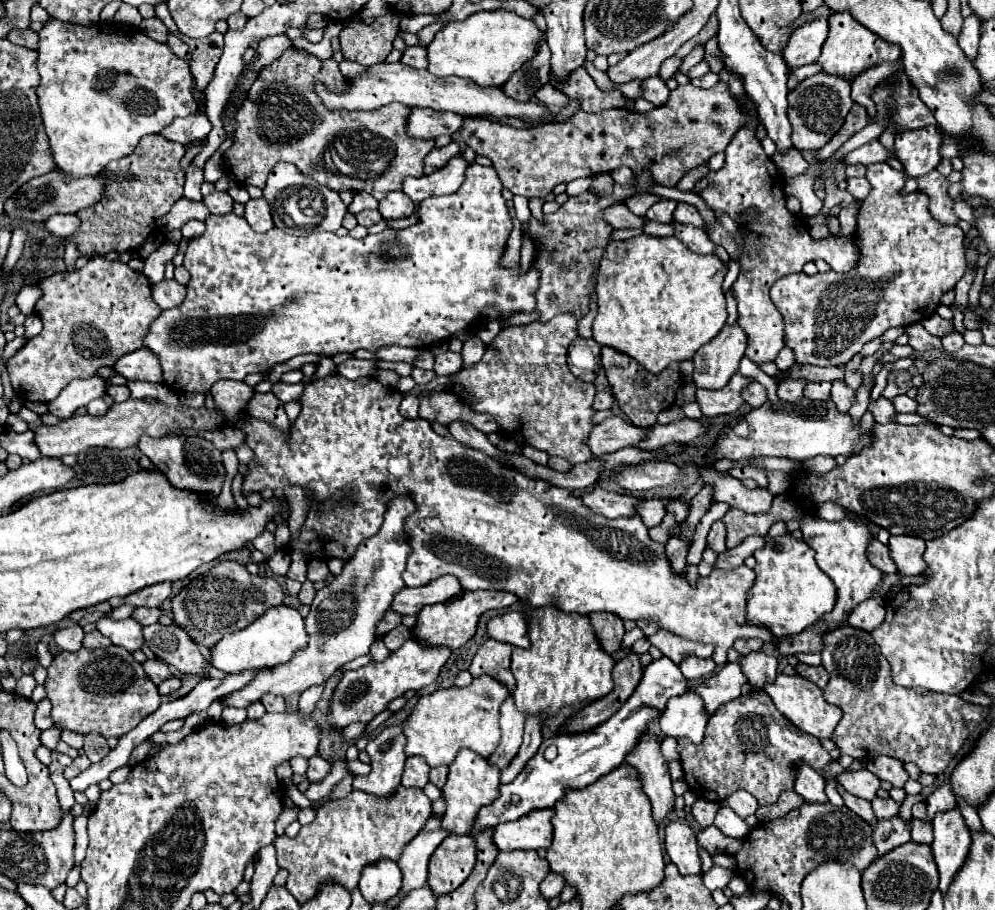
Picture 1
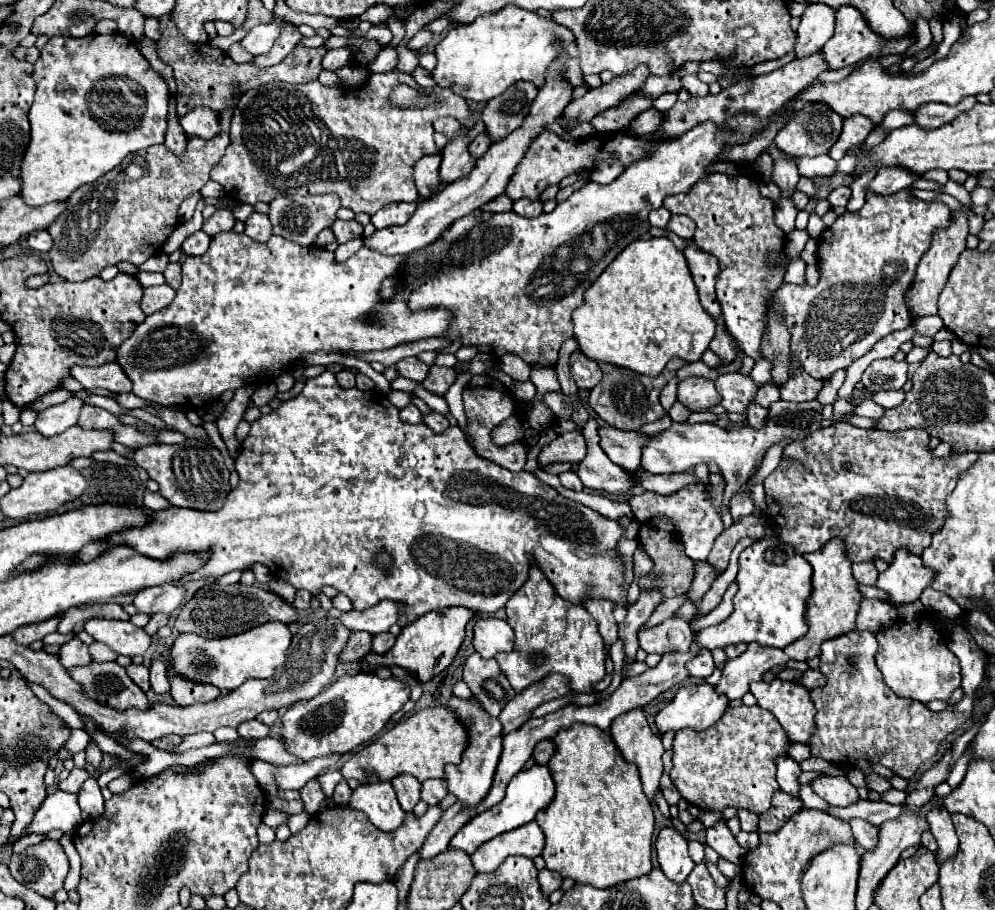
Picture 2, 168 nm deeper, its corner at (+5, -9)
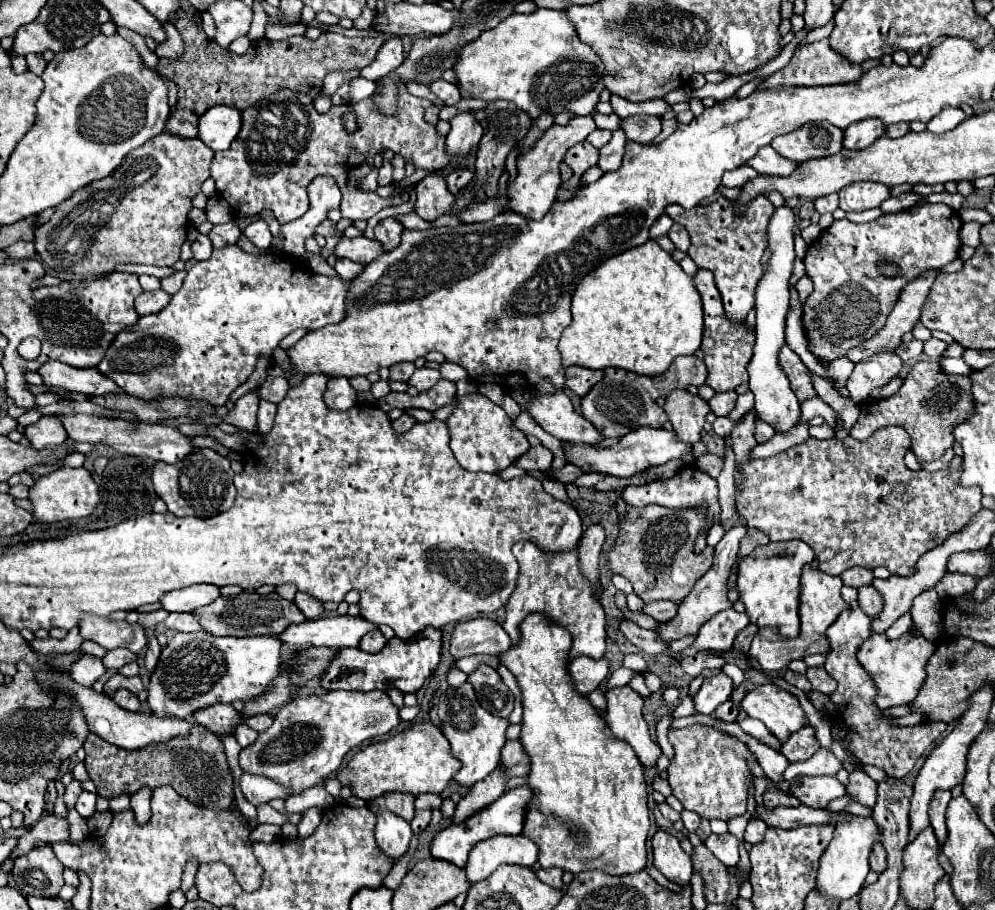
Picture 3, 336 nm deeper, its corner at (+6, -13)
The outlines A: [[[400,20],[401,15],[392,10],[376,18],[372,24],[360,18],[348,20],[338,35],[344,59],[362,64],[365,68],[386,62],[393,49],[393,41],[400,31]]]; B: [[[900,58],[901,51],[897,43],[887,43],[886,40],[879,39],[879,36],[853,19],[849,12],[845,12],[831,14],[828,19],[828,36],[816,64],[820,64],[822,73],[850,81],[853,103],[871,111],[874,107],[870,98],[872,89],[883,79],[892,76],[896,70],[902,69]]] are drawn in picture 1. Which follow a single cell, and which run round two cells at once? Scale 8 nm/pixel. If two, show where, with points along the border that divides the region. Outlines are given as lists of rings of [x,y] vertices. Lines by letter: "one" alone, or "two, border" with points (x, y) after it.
A: one
B: two, border (899, 60), (880, 63), (859, 73), (850, 81)

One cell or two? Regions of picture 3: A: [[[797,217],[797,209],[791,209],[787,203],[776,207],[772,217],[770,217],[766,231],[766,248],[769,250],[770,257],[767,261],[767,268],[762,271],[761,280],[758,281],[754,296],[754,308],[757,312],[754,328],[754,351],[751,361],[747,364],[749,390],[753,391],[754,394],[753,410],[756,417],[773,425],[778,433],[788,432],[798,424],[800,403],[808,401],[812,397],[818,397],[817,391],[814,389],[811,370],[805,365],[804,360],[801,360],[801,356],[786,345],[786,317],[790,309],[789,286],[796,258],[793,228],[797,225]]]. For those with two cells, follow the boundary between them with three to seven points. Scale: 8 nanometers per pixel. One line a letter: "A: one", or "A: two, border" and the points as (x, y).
A: two, border (785, 345), (779, 352), (780, 366), (784, 370), (792, 392), (800, 402)

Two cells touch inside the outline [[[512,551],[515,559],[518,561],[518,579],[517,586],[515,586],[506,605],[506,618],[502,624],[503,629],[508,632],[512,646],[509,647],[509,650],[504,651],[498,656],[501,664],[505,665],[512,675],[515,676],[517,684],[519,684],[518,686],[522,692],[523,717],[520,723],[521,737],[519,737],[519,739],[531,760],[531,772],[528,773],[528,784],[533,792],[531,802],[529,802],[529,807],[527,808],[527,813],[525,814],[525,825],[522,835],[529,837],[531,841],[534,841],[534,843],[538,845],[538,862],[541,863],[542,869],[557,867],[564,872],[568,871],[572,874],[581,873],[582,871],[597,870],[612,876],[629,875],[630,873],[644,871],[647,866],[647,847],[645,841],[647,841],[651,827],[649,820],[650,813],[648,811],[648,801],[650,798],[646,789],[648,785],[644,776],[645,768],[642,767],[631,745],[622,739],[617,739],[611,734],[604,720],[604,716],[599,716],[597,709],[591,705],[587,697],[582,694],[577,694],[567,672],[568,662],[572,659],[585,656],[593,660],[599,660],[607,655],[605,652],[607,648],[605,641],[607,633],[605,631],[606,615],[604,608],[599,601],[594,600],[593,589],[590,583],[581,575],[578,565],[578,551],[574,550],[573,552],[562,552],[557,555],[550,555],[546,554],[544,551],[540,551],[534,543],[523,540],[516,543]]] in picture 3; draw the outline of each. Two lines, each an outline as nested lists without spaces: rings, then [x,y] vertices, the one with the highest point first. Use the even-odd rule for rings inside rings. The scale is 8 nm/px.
[[[523,540],[516,543],[512,551],[518,561],[518,579],[506,605],[506,618],[502,624],[512,645],[521,641],[521,622],[529,615],[539,613],[571,635],[569,660],[581,656],[599,660],[606,656],[606,615],[600,602],[594,600],[590,583],[581,575],[578,551],[550,555],[540,551],[534,543]]]
[[[532,614],[525,618],[521,622],[520,626],[521,641],[518,645],[512,645],[509,650],[504,651],[501,655],[498,655],[502,665],[505,665],[507,669],[517,679],[517,684],[522,692],[522,707],[523,717],[520,723],[521,732],[519,739],[525,749],[526,753],[529,754],[531,760],[531,772],[529,775],[529,787],[533,792],[531,802],[527,808],[525,814],[525,825],[522,831],[522,835],[529,837],[531,841],[534,841],[539,848],[538,862],[541,863],[542,869],[550,869],[557,867],[558,869],[568,871],[572,874],[581,873],[582,871],[600,871],[607,875],[618,876],[618,875],[629,875],[630,873],[639,873],[644,871],[647,866],[647,847],[645,841],[647,841],[651,823],[649,816],[648,807],[648,791],[646,789],[647,782],[644,776],[645,768],[642,767],[635,751],[631,748],[629,743],[622,739],[617,739],[607,727],[607,723],[604,720],[604,716],[599,716],[597,709],[591,705],[587,697],[582,694],[577,694],[575,688],[573,688],[572,681],[567,672],[568,655],[572,645],[572,638],[569,632],[563,627],[553,624],[552,621],[545,619],[541,614]]]

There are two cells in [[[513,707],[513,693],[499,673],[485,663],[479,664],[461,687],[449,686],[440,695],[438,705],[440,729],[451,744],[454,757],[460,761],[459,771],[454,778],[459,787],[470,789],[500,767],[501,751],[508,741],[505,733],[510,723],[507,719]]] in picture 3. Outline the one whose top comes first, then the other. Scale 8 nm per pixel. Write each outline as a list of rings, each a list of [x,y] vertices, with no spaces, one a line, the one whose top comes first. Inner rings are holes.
[[[479,664],[468,675],[467,683],[473,687],[482,707],[492,715],[508,719],[514,709],[514,695],[493,667]]]
[[[465,682],[457,688],[449,686],[440,695],[438,717],[440,729],[451,744],[454,757],[460,761],[459,771],[454,778],[459,787],[470,789],[500,767],[501,751],[508,741],[505,733],[510,723],[507,719],[492,715],[482,707],[470,683]]]

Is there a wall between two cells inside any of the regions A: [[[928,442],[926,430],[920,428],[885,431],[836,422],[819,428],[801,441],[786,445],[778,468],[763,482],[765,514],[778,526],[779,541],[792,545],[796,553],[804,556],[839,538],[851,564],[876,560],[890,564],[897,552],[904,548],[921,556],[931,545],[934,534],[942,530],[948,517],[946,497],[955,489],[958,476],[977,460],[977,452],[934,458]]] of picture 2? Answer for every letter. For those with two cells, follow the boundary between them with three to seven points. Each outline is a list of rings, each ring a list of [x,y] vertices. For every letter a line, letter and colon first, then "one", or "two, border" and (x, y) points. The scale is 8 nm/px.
A: one

